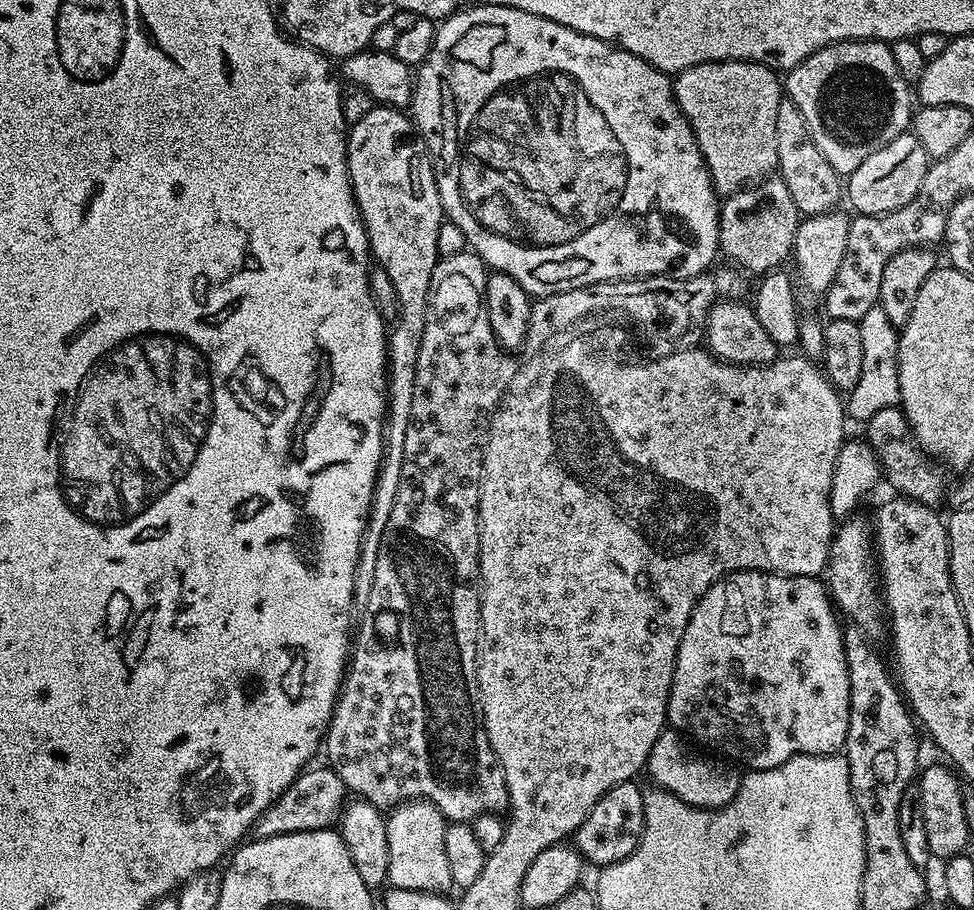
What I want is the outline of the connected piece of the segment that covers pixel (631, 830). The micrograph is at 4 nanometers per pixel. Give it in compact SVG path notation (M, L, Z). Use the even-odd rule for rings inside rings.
M627 780L614 786L594 806L594 810L574 833L574 847L585 861L599 866L622 862L638 846L644 829L644 793L636 782Z

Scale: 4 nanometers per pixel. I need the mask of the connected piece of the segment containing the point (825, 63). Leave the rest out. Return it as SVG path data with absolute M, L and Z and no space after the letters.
M843 40L820 48L791 68L787 76L787 99L802 110L818 150L841 177L851 176L874 150L882 150L886 142L894 142L909 131L914 92L894 63L891 47L883 40Z

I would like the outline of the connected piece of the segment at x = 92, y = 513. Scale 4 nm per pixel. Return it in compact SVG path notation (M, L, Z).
M136 332L136 336L116 340L88 364L76 392L64 404L56 404L52 440L56 440L56 492L60 492L64 508L100 532L136 524L144 512L152 512L164 500L170 486L188 480L188 472L196 468L196 460L212 436L212 420L216 420L216 376L212 376L208 352L196 340L180 336L180 332Z

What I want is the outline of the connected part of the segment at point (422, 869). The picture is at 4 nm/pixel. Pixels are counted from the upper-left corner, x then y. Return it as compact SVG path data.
M427 802L401 803L387 817L388 878L393 888L429 894L448 894L453 891L450 862L446 862L446 821L433 804Z

